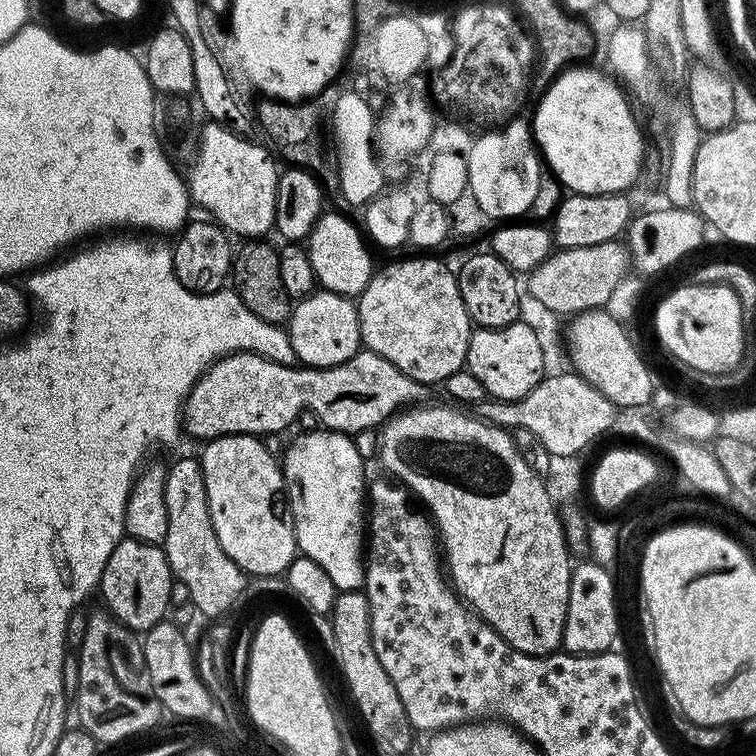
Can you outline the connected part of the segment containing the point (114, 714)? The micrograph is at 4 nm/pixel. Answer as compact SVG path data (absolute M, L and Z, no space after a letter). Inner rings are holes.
M103 611L92 612L86 622L86 634L78 650L80 661L78 690L74 693L79 727L89 732L97 745L120 744L139 732L148 732L160 720L162 705L147 691L135 692L124 681L124 668L128 672L143 669L142 640L131 628L120 623L115 616Z

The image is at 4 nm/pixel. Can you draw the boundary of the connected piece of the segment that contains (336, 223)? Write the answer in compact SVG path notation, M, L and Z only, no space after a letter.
M331 210L325 211L308 236L306 247L310 264L314 266L316 283L323 291L337 292L339 296L359 297L370 282L374 271L372 256L364 245L361 229L356 229L344 216Z

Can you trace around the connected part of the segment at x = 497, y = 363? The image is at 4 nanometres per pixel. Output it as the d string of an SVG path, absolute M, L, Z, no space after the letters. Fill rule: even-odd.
M515 322L505 328L477 327L468 343L466 371L482 382L485 393L494 400L522 400L546 375L544 348L540 336L528 324Z

